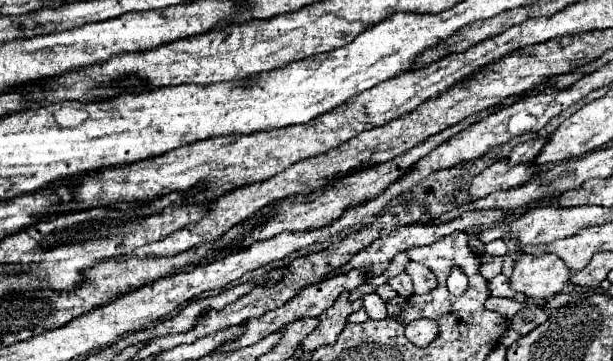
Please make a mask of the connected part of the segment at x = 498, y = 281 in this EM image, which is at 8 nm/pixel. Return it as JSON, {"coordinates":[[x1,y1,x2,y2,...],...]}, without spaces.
{"coordinates":[[497,275,489,281,489,291,491,295,495,297,507,297,507,299,515,299,515,301,525,301,525,295,523,293,517,293,509,287,509,279,505,275]]}

